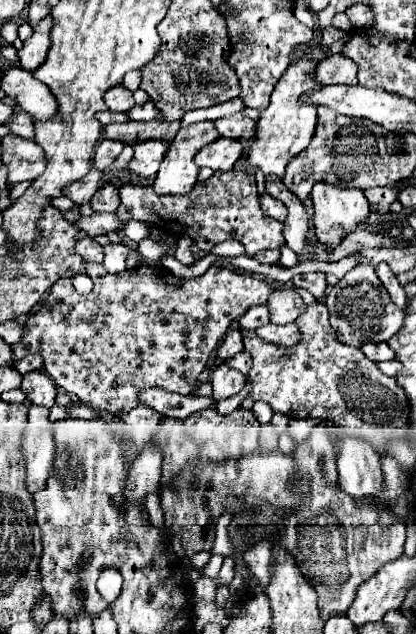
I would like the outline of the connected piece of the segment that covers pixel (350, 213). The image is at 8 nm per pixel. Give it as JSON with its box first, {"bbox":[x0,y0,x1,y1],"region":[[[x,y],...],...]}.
{"bbox":[310,182,370,248],"region":[[[316,182],[310,194],[312,208],[314,208],[314,226],[316,226],[316,236],[326,248],[336,248],[346,234],[354,232],[358,222],[364,220],[370,212],[368,200],[362,190],[356,188],[342,188],[342,186],[332,186],[328,182]]]}

